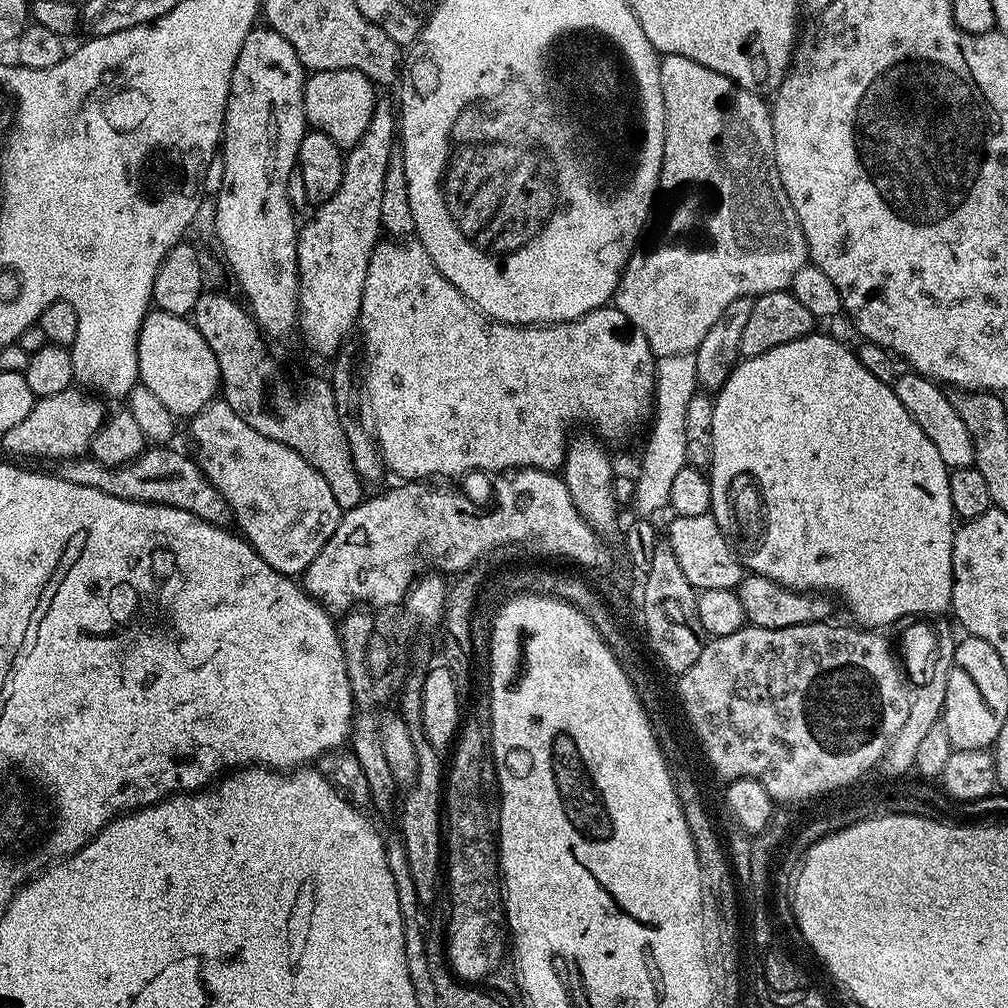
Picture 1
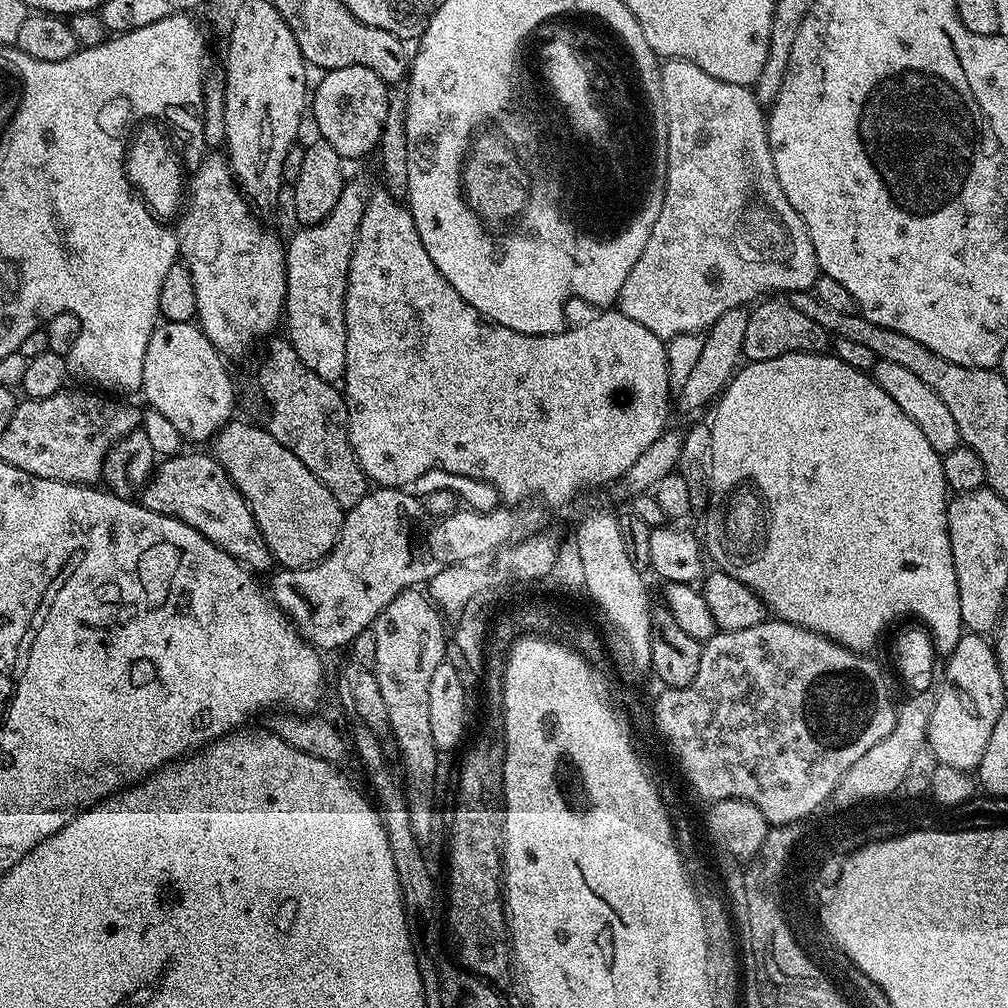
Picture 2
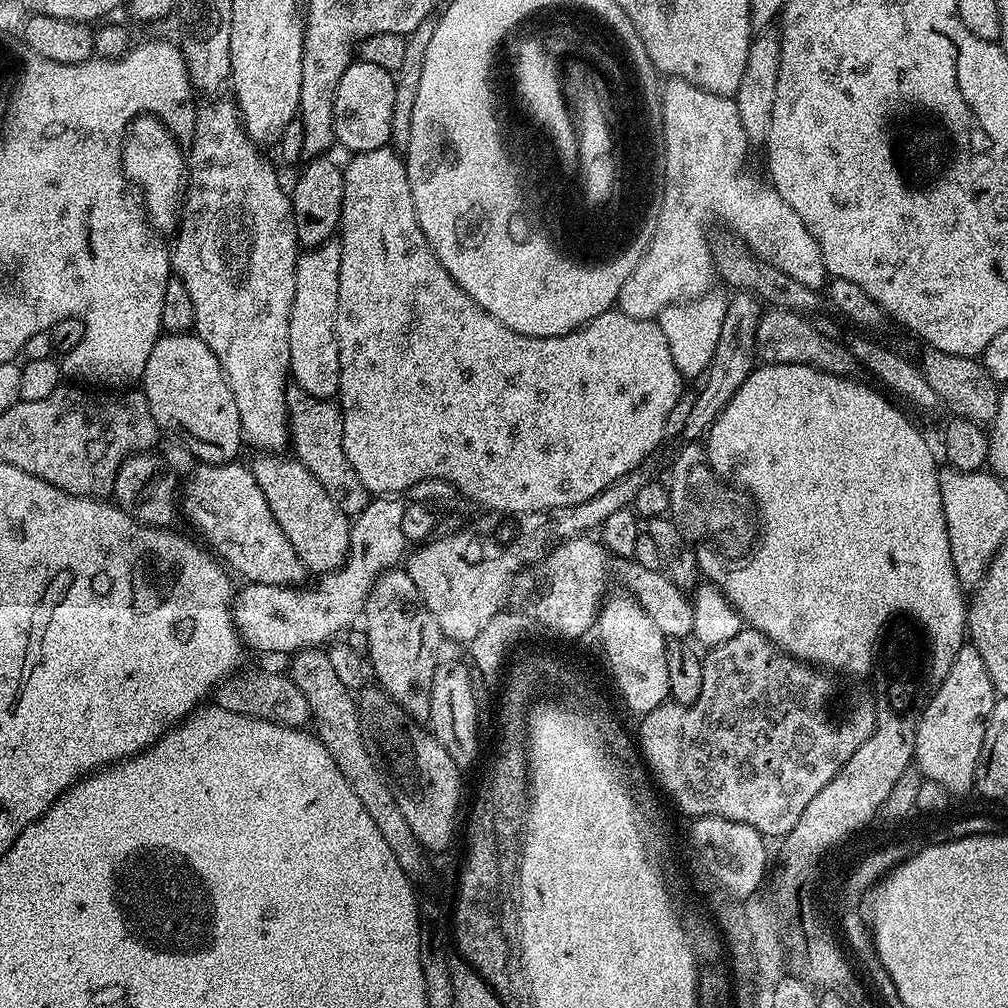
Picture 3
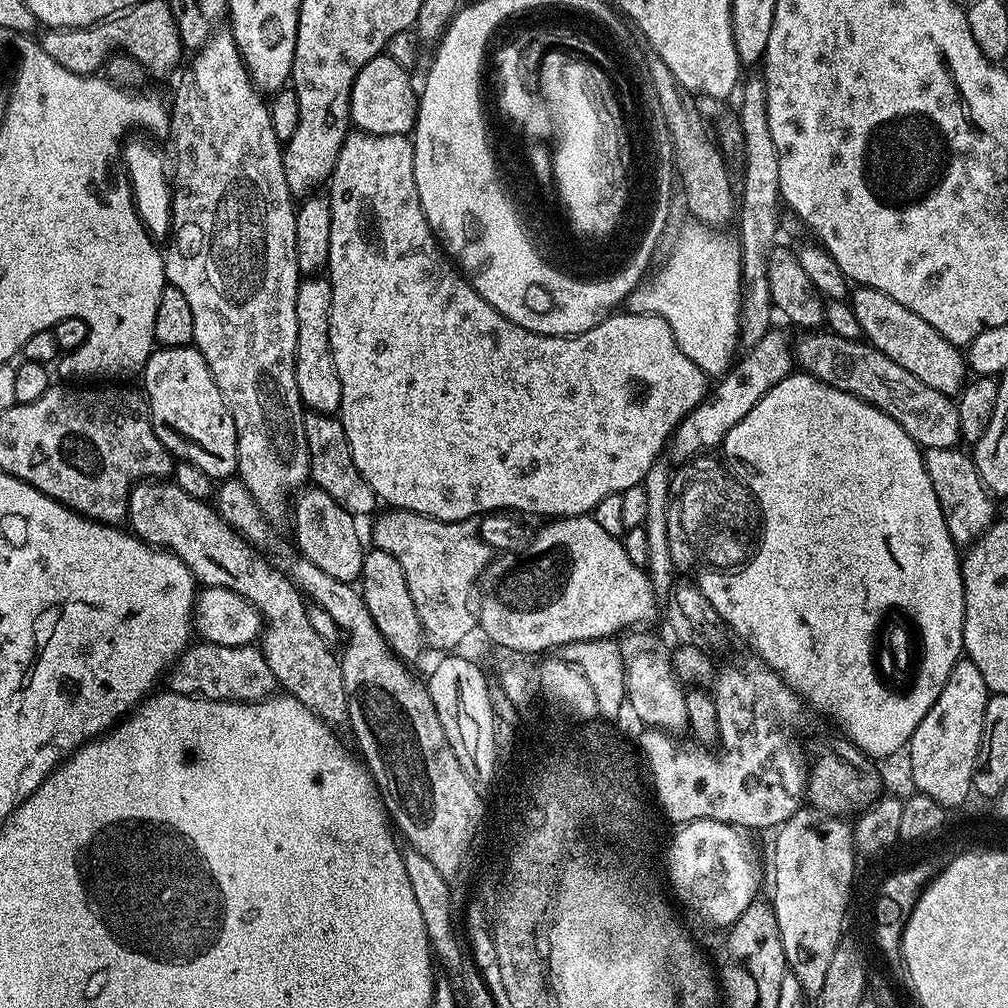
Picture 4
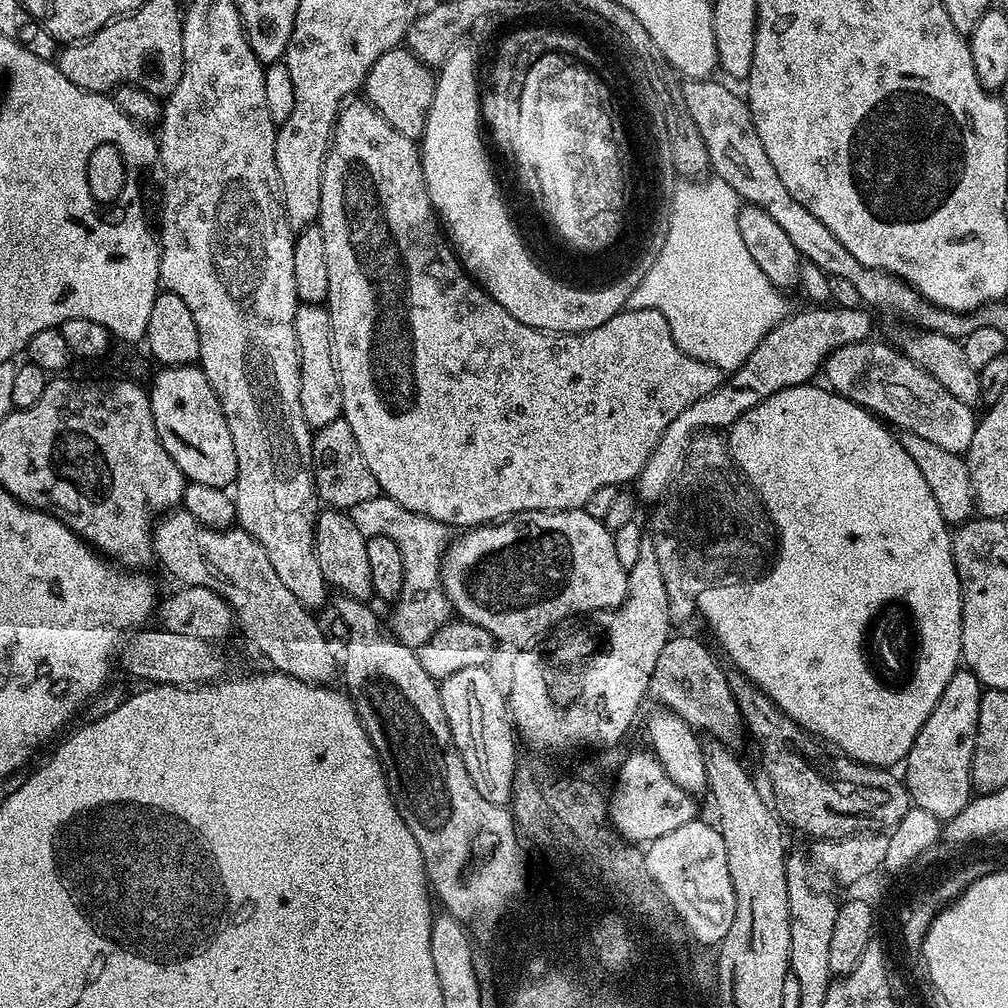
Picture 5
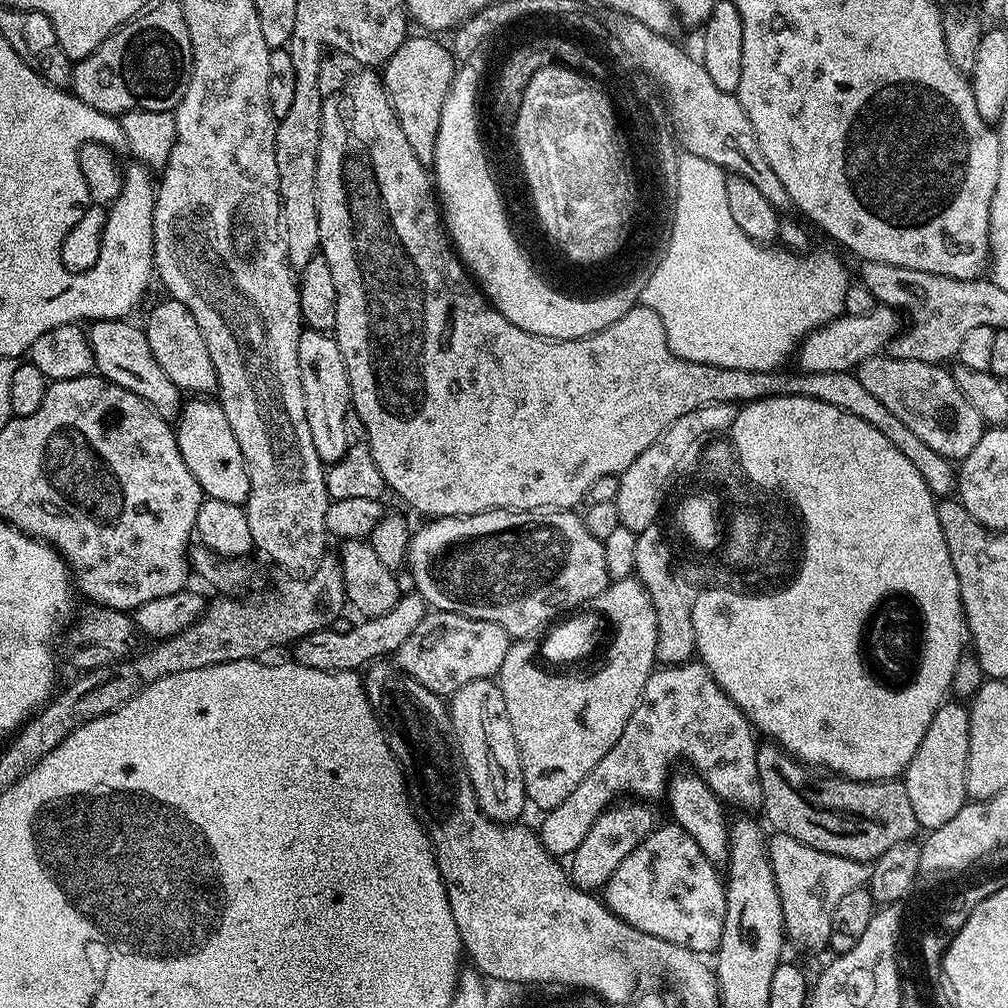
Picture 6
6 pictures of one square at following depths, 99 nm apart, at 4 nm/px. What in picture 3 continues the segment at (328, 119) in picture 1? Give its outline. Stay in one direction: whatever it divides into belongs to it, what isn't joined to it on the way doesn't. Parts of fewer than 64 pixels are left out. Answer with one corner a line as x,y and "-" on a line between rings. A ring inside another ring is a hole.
357,59
348,65
348,69
338,78
338,86
334,90
334,134
335,143
341,144
348,154
369,152
389,147
394,122
394,86
393,73
382,70
382,66
374,66
374,62

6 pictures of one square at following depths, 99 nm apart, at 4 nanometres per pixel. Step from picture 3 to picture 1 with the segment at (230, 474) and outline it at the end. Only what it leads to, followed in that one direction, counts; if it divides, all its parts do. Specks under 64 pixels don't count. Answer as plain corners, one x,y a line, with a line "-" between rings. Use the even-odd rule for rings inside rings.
172,446
145,447
139,456
117,468
107,468
91,454
75,456
73,460
59,461
54,472
66,482
74,482
74,486
90,486
90,490
102,490
102,494
110,494
114,498
186,510
186,514
194,514
206,522
221,526
227,525
230,520
228,503
218,494
218,490
214,490
195,459
191,455
183,456
175,452

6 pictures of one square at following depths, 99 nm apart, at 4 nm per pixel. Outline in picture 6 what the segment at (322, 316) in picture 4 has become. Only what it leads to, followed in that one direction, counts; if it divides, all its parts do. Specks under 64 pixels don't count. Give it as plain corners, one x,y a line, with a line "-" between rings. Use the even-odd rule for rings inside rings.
304,330
300,333
300,341
298,342
298,370
302,378
302,398
306,402
306,422
310,422
310,434
314,438
314,450
318,450
318,458
325,464
337,464
349,450
350,439
348,440
348,416
350,420
350,409
352,406
352,395
350,394
350,378
346,374
346,362
342,358
342,350
338,350
338,342
335,335
326,332
313,332

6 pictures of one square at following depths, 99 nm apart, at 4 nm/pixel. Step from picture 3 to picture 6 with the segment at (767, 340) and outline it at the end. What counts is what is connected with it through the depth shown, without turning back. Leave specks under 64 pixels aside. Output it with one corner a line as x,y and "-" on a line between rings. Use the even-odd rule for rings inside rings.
887,354
871,356
862,361
855,369
854,375
894,418
902,418
930,450
938,450
946,459
959,462
978,446
985,430
985,422
970,406
966,394
954,382
951,371
947,367
930,362
903,360

